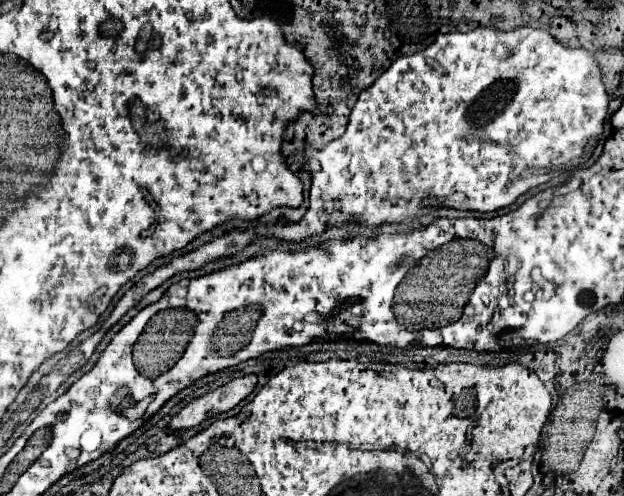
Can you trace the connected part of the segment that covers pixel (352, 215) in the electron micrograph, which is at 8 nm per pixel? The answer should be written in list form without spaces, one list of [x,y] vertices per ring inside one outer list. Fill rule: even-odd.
[[[478,27],[474,31],[468,31],[468,33],[446,33],[446,35],[440,35],[430,47],[426,47],[424,51],[420,53],[414,53],[414,55],[404,55],[400,57],[398,61],[394,61],[386,73],[382,73],[372,87],[364,89],[352,109],[352,115],[350,115],[350,123],[346,127],[346,133],[334,141],[330,141],[324,149],[316,149],[312,145],[306,145],[304,149],[304,171],[310,175],[312,179],[312,187],[310,187],[310,207],[306,211],[306,215],[298,221],[298,223],[286,223],[286,225],[258,225],[258,229],[250,229],[250,231],[238,231],[238,229],[232,229],[232,231],[226,231],[224,237],[216,237],[208,243],[204,243],[202,247],[182,255],[182,259],[172,259],[168,265],[162,265],[158,267],[154,273],[150,275],[144,275],[138,283],[134,283],[126,293],[124,297],[116,303],[114,311],[110,313],[110,317],[102,323],[102,327],[90,335],[86,341],[82,341],[76,349],[68,351],[66,357],[62,357],[54,369],[44,375],[40,379],[40,383],[32,389],[30,397],[26,399],[24,405],[20,405],[16,409],[16,413],[20,413],[26,405],[34,405],[48,397],[48,393],[56,391],[74,371],[78,371],[86,361],[88,357],[92,355],[92,351],[96,349],[96,345],[102,341],[104,333],[134,305],[138,303],[148,291],[156,289],[158,285],[162,285],[166,279],[170,279],[172,275],[176,273],[182,273],[182,271],[192,271],[192,269],[198,269],[202,267],[204,263],[212,261],[214,257],[228,257],[228,255],[234,255],[238,251],[242,251],[250,241],[254,241],[258,235],[274,235],[278,239],[286,239],[286,241],[302,241],[304,237],[310,237],[310,235],[316,235],[316,233],[322,233],[324,227],[330,223],[330,225],[336,225],[336,223],[344,223],[344,221],[352,221],[352,219],[358,219],[362,223],[370,223],[370,225],[382,225],[382,223],[394,223],[394,221],[404,221],[408,217],[414,217],[416,213],[420,213],[424,207],[434,207],[434,205],[444,205],[446,197],[454,195],[454,193],[464,193],[468,199],[464,199],[464,209],[474,209],[474,211],[496,211],[496,209],[502,209],[502,207],[508,207],[512,205],[522,193],[538,187],[538,185],[544,185],[548,183],[550,179],[554,179],[558,173],[556,169],[562,169],[564,165],[568,163],[584,163],[590,159],[590,155],[594,153],[598,141],[600,141],[600,135],[604,131],[604,121],[606,121],[606,115],[608,115],[608,93],[606,93],[606,85],[602,81],[602,71],[600,71],[600,65],[596,61],[596,53],[594,51],[588,51],[584,47],[568,47],[568,45],[562,45],[558,39],[554,39],[546,29],[532,29],[532,27],[518,27],[518,29],[512,29],[512,31],[500,31],[500,29],[494,29],[494,27]]]

